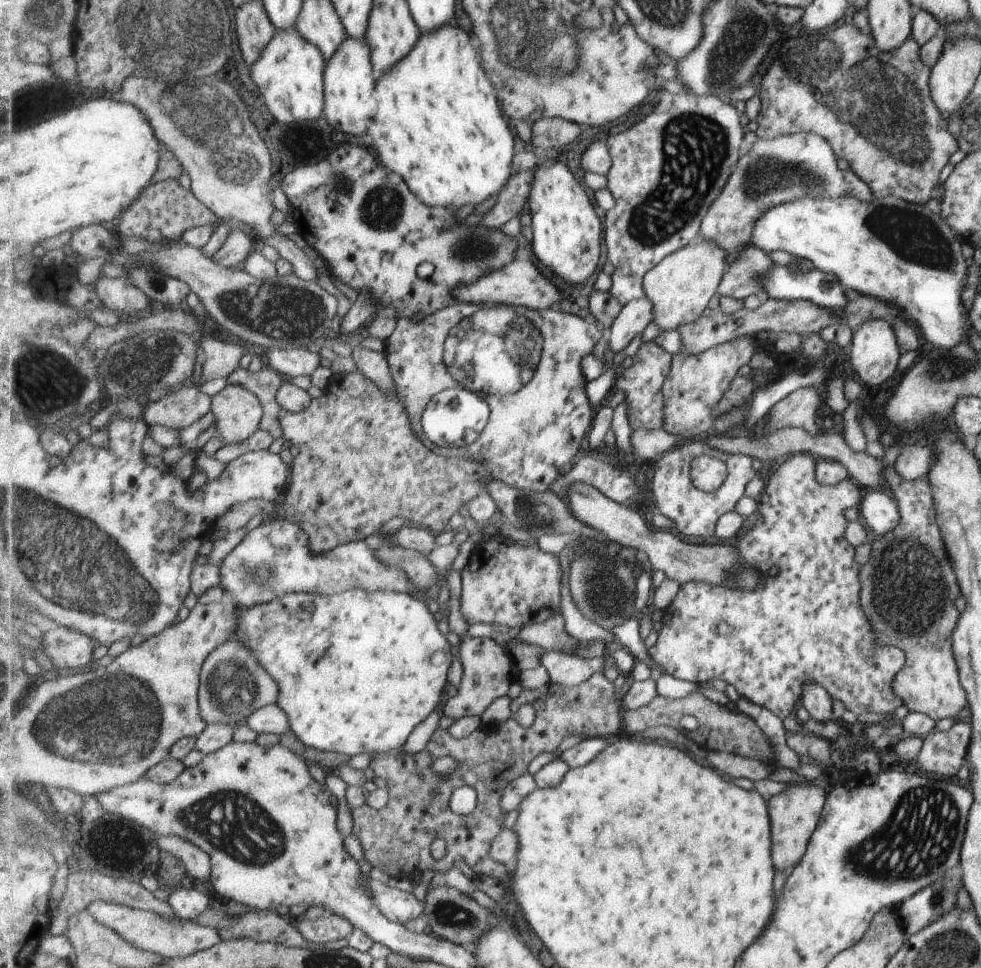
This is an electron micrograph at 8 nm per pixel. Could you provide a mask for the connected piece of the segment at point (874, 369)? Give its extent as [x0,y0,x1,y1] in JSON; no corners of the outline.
[847,320,899,386]

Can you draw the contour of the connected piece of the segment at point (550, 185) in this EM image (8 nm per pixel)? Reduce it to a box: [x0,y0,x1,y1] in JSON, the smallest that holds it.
[528,162,603,288]

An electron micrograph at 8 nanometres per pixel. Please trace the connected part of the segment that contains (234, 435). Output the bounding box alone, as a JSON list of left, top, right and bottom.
[212,384,263,447]

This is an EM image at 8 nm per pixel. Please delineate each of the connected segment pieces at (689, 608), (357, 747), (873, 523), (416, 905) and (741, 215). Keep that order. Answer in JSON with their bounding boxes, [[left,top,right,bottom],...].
[[650,453,904,719],[231,589,458,757],[859,489,900,534],[363,874,425,925],[697,133,873,252]]

